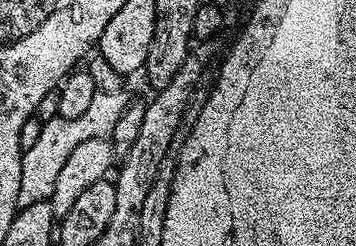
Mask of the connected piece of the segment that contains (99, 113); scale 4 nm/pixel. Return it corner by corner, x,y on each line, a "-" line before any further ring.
97,92
94,101
87,106
82,116
73,118
61,118
59,116
43,123
38,140
35,141
30,151
22,153
22,180
18,184
17,207
47,202
54,192
54,180
58,180
58,171
70,152
82,144
82,140
95,140
105,137
110,130
110,114
108,118
108,105
112,102
113,95
108,92

